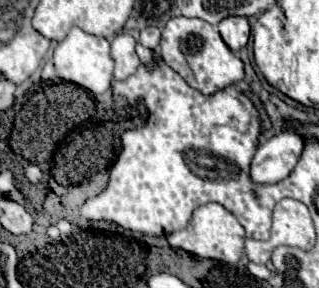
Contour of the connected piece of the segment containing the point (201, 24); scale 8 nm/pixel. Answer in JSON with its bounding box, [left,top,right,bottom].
[159,16,245,94]

